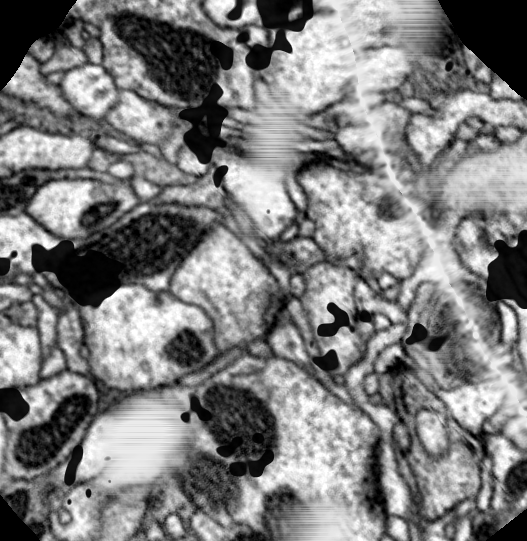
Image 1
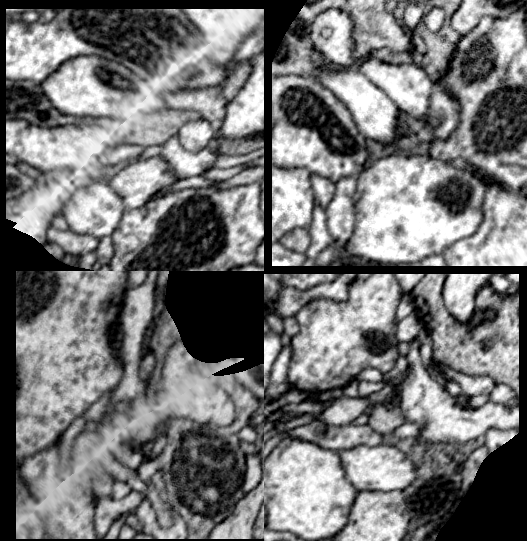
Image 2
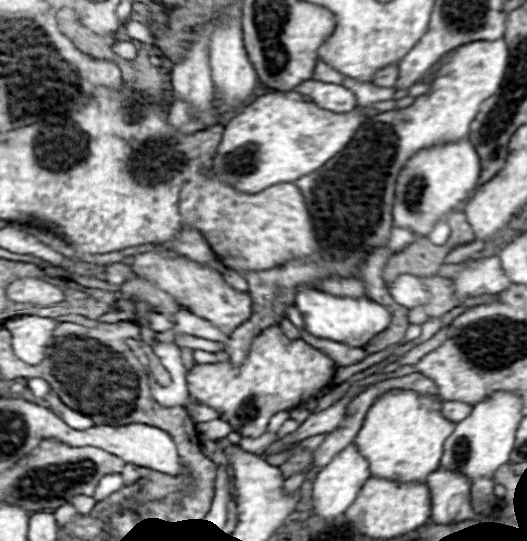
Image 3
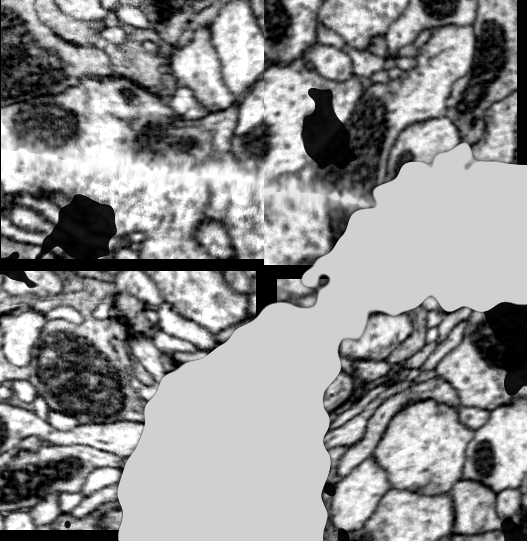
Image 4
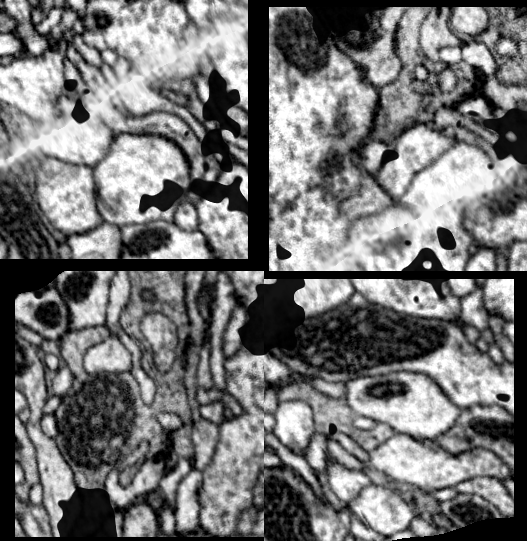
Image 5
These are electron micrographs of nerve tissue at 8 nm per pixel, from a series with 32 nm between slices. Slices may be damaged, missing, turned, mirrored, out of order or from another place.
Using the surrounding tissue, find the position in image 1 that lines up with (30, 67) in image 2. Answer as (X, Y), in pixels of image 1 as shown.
(18, 229)

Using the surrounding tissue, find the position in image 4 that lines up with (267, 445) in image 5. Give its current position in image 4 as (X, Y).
(448, 328)

